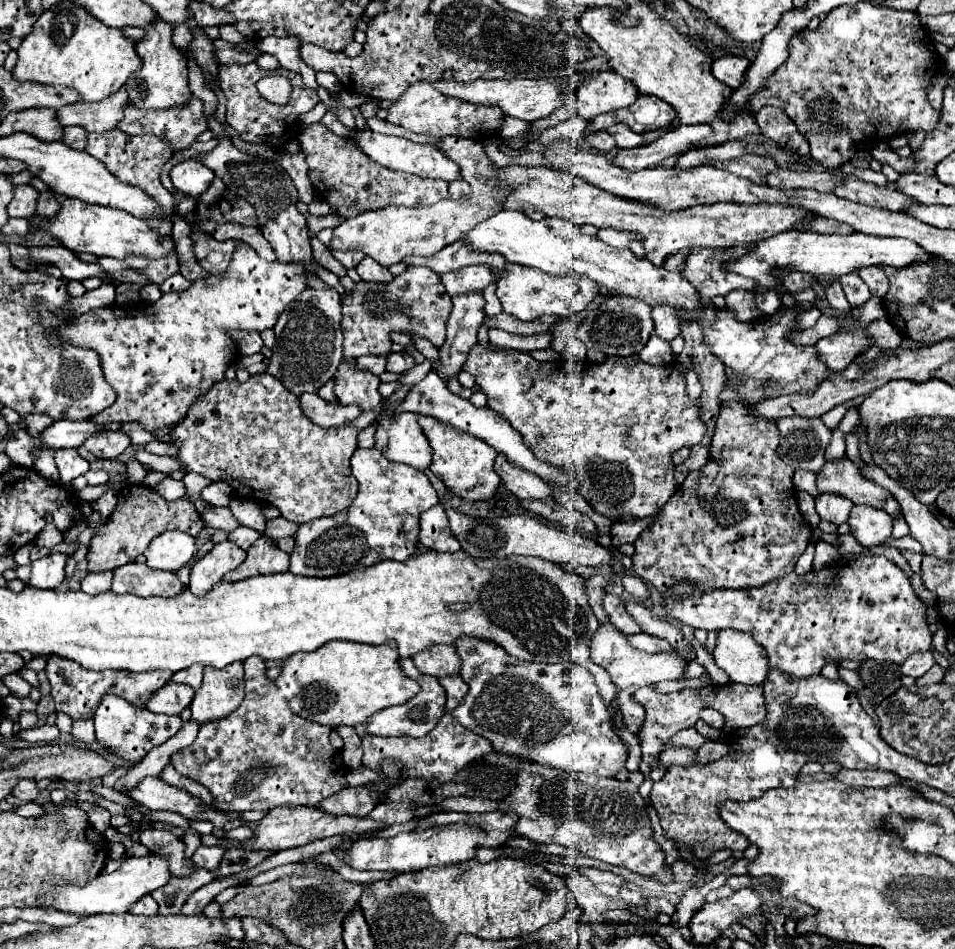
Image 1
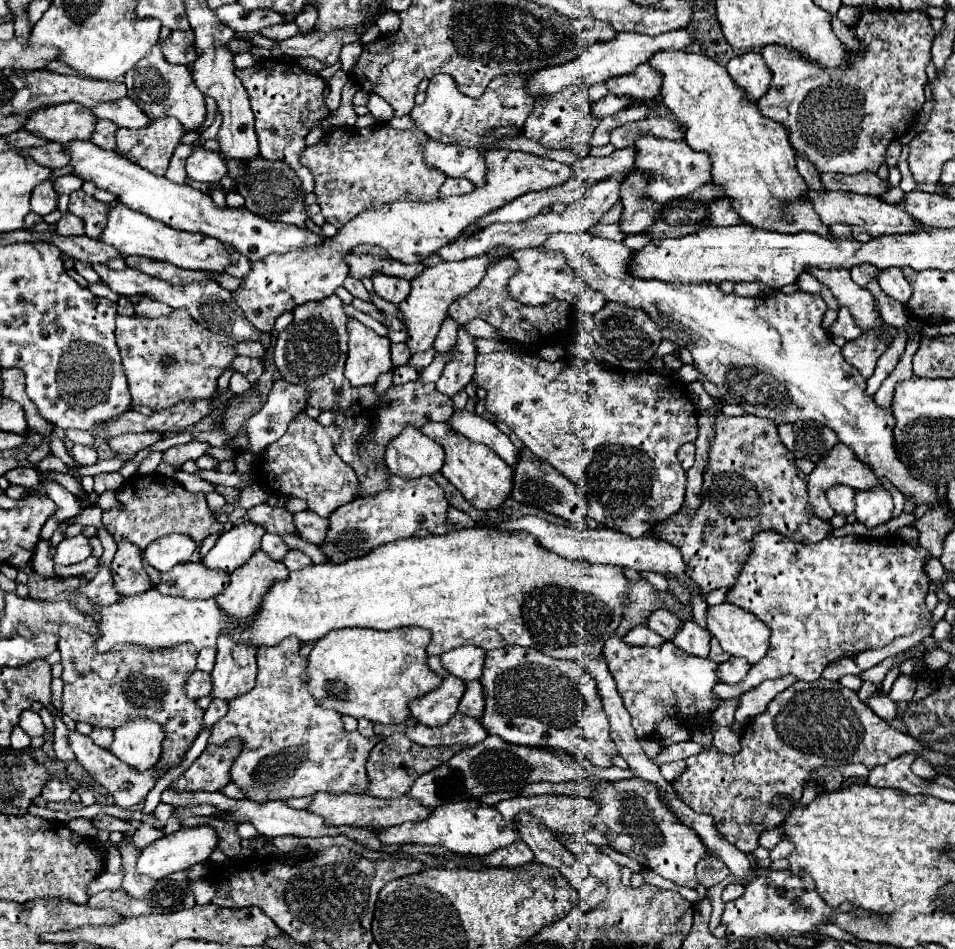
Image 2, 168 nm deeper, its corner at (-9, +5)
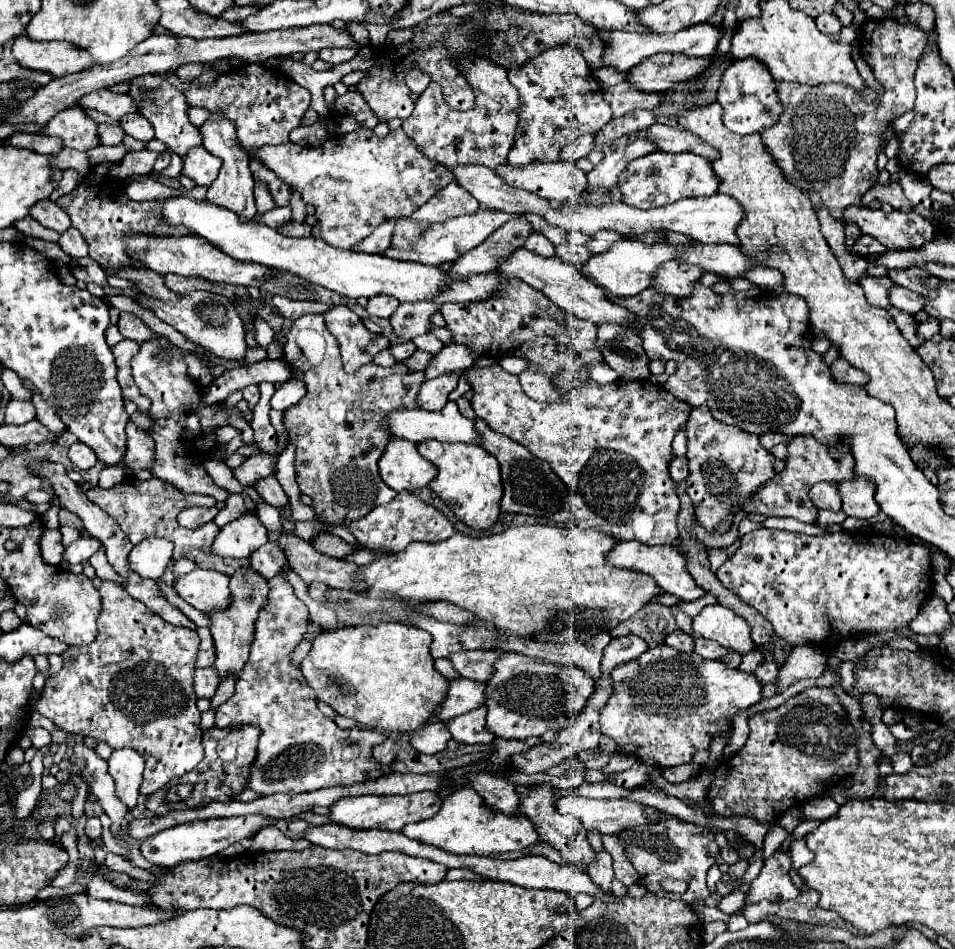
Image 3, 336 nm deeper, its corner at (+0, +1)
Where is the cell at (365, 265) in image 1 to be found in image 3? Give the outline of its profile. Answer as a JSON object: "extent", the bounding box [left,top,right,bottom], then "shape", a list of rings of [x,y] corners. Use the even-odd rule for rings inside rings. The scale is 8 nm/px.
{"extent":[365,294,399,318],"shape":[[[381,294],[381,296],[373,296],[373,298],[369,298],[369,304],[367,304],[367,308],[365,308],[365,310],[367,310],[371,316],[389,318],[389,316],[393,314],[393,310],[397,308],[397,304],[399,304],[399,300],[397,300],[397,298]]]}

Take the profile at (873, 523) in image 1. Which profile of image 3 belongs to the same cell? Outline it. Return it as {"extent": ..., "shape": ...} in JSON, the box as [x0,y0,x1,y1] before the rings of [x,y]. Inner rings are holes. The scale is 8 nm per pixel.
{"extent":[839,480,879,518],"shape":[[[849,480],[839,484],[839,494],[843,500],[843,512],[853,518],[873,518],[879,514],[879,504],[873,496],[873,484],[869,480]]]}

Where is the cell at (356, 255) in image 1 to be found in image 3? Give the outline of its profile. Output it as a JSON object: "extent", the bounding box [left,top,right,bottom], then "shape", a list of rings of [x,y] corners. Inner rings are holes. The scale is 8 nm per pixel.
{"extent":[357,220,393,254],"shape":[[[389,220],[387,224],[381,224],[371,236],[367,236],[367,238],[357,246],[357,250],[381,254],[381,252],[385,252],[385,250],[389,248],[389,244],[391,244],[391,234],[393,234],[393,222]]]}

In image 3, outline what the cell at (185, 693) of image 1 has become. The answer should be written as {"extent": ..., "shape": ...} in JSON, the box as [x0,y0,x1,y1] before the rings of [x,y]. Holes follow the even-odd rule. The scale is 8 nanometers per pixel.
{"extent":[193,668,217,698],"shape":[[[201,668],[201,670],[195,670],[195,682],[193,682],[193,688],[195,688],[195,694],[197,698],[209,698],[213,696],[213,692],[217,690],[217,672],[213,672],[213,668]]]}

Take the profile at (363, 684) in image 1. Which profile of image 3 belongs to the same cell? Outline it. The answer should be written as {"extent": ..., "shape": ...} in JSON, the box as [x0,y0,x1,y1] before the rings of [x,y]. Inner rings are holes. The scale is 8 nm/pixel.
{"extent":[301,624,447,732],"shape":[[[381,624],[381,628],[341,628],[321,632],[313,640],[311,652],[301,662],[301,672],[307,684],[315,690],[317,700],[327,702],[337,714],[353,718],[359,724],[385,732],[413,732],[417,730],[443,700],[447,692],[447,678],[435,672],[429,654],[431,636],[407,624]]]}

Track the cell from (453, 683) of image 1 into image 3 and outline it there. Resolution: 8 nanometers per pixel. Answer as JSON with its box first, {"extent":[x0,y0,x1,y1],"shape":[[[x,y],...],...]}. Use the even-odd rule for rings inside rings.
{"extent":[447,706,495,744],"shape":[[[485,706],[451,718],[447,722],[447,728],[457,742],[465,744],[489,744],[489,740],[495,738],[493,734],[485,732]]]}

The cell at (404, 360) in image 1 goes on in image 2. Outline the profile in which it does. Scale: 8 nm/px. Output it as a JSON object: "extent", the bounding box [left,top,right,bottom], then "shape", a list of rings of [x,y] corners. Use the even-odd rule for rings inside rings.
{"extent":[398,256,500,354],"shape":[[[474,256],[474,260],[442,262],[438,266],[426,268],[412,282],[412,292],[398,306],[398,314],[400,314],[406,330],[408,330],[406,346],[414,354],[428,350],[434,344],[436,334],[438,334],[444,318],[448,316],[448,306],[454,300],[458,300],[458,296],[466,296],[466,292],[470,292],[478,284],[478,280],[482,280],[482,276],[486,274],[486,268],[490,268],[490,264],[494,264],[494,260],[500,260],[500,256]]]}

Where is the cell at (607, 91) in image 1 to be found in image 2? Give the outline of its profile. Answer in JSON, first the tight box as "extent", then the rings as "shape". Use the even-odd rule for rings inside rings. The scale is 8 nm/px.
{"extent":[608,64,662,102],"shape":[[[640,64],[634,72],[624,74],[624,76],[616,76],[614,80],[608,80],[608,90],[612,94],[630,96],[630,98],[634,98],[638,102],[652,102],[660,94],[660,86],[662,86],[662,74],[654,72],[654,68],[650,64]]]}

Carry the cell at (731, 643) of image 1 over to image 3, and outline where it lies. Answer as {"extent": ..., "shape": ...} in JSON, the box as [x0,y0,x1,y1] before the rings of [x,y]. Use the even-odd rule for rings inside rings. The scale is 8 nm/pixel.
{"extent":[693,604,755,654],"shape":[[[719,604],[705,606],[693,618],[693,632],[707,640],[715,640],[723,648],[729,648],[739,654],[747,654],[755,648],[749,624],[733,610]]]}

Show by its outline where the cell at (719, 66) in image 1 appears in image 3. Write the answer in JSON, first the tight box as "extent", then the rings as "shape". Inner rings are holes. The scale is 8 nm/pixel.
{"extent":[717,60,781,134],"shape":[[[733,60],[723,72],[721,86],[717,92],[717,102],[723,106],[723,124],[737,134],[753,134],[777,122],[781,114],[781,104],[775,94],[773,76],[759,60]]]}

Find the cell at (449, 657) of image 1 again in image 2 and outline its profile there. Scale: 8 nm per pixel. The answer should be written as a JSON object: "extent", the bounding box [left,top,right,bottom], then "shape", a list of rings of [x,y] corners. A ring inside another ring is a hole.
{"extent":[440,646,486,682],"shape":[[[462,646],[462,648],[454,648],[450,652],[444,652],[440,658],[442,658],[442,666],[450,674],[470,682],[470,680],[478,680],[482,676],[484,656],[486,656],[486,652],[482,652],[482,648]]]}

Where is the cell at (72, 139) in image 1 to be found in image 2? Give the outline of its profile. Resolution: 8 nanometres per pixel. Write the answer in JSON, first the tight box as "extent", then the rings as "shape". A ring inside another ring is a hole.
{"extent":[92,120,118,150],"shape":[[[98,120],[96,130],[92,134],[92,142],[104,150],[116,150],[114,132],[118,130],[116,124],[110,124],[110,120]]]}

